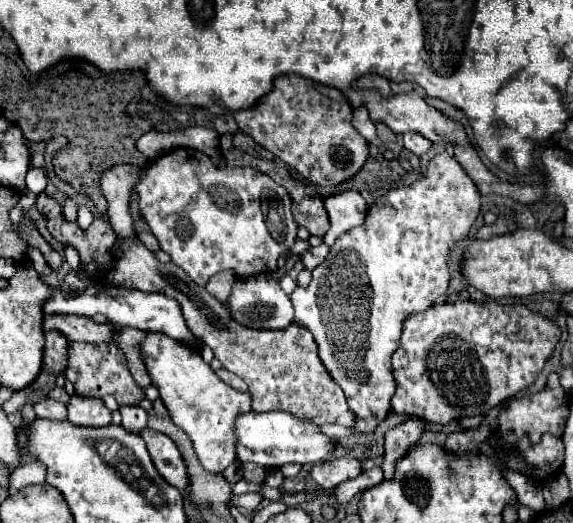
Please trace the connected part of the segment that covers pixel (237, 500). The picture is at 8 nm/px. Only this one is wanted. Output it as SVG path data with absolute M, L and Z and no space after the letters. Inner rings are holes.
M232 495L228 501L228 507L258 507L260 497L258 495Z

